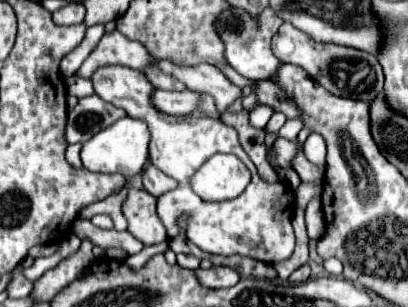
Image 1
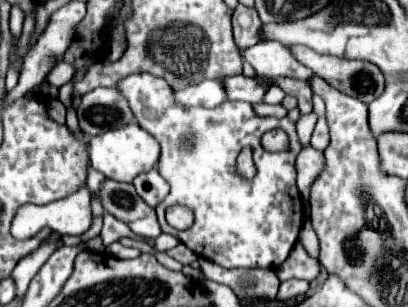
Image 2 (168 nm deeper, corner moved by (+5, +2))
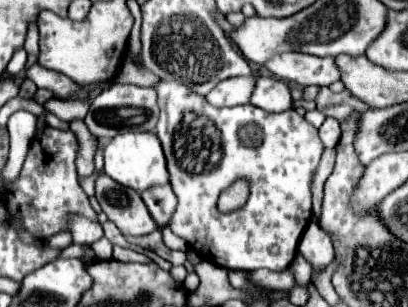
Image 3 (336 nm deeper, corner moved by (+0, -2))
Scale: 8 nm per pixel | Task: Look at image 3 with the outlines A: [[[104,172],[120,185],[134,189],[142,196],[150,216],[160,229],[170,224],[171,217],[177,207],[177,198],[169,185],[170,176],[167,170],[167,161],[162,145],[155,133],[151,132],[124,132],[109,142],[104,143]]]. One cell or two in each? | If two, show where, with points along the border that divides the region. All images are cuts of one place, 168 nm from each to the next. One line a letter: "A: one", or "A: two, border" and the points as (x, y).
A: two, border (168, 184), (154, 185), (139, 192)

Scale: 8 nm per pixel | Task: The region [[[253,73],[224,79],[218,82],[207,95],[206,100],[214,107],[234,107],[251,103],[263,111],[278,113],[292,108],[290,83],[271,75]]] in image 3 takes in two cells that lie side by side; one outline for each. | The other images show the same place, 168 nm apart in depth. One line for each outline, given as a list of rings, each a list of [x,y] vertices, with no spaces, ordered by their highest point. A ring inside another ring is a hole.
[[[258,73],[224,79],[218,82],[207,95],[206,100],[214,107],[234,107],[250,103],[251,93],[255,89]]]
[[[258,74],[255,80],[255,89],[251,93],[250,103],[263,111],[278,113],[292,108],[290,83],[281,81],[271,75]]]

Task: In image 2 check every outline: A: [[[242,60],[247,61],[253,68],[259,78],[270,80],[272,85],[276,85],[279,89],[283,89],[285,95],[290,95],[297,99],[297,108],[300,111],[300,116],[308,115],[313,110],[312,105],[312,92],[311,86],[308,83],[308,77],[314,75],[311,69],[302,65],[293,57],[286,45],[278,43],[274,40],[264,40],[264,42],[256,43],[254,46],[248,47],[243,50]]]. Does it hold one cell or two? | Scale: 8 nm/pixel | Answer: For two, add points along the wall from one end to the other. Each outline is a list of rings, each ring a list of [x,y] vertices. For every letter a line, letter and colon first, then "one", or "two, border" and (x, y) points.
A: two, border (269, 79), (275, 76), (293, 76), (307, 80)

